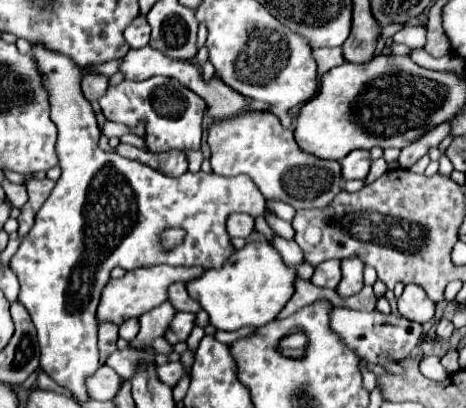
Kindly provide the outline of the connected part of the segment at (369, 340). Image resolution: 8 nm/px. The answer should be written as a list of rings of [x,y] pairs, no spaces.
[[[336,307],[332,311],[332,329],[346,341],[346,345],[354,347],[360,357],[366,357],[368,363],[398,363],[406,359],[412,349],[422,341],[424,327],[416,321],[408,321],[404,317],[396,315],[382,315],[380,311],[370,311],[370,313],[360,313],[354,309],[346,307]]]

